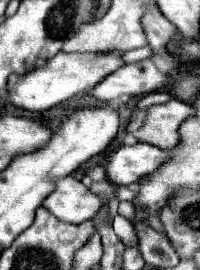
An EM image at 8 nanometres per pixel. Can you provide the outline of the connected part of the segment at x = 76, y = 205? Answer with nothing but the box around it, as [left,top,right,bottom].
[42,176,102,224]

